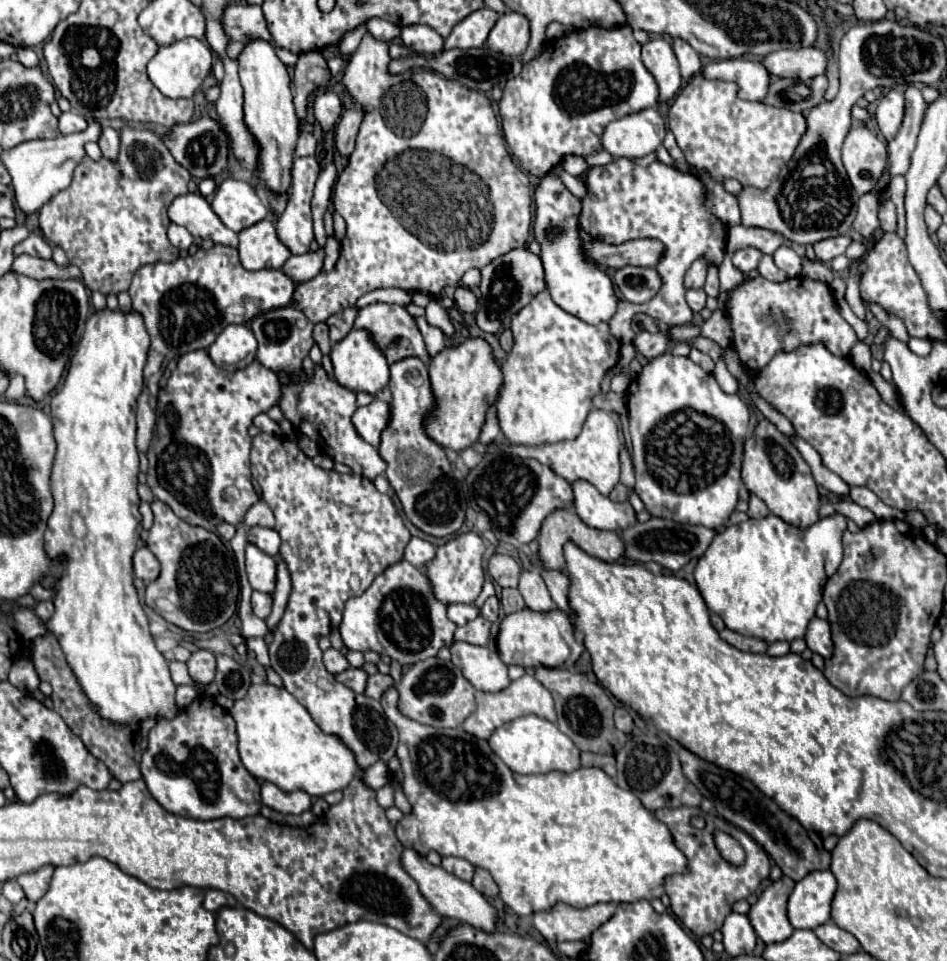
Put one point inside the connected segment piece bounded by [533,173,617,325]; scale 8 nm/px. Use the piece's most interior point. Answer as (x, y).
(581, 287)

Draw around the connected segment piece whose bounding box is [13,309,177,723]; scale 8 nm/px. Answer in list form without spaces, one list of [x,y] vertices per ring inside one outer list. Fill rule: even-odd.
[[[103,309],[103,311],[93,313],[89,317],[89,321],[87,321],[85,335],[79,341],[79,347],[75,349],[73,357],[71,357],[71,365],[69,365],[67,377],[63,381],[63,387],[51,399],[51,421],[53,421],[53,435],[55,435],[55,441],[57,441],[57,455],[55,455],[55,463],[53,463],[53,471],[51,471],[51,491],[53,491],[55,507],[53,507],[53,513],[49,517],[47,531],[45,531],[45,553],[53,561],[65,559],[63,561],[65,569],[63,569],[61,577],[55,583],[55,597],[53,597],[55,613],[53,613],[53,617],[47,623],[43,623],[33,611],[17,609],[15,611],[15,621],[13,621],[15,631],[21,633],[23,639],[33,639],[33,637],[43,635],[45,631],[51,631],[59,639],[59,645],[61,645],[61,649],[63,649],[63,653],[67,657],[67,663],[75,671],[77,681],[83,687],[83,691],[89,697],[89,701],[97,707],[97,711],[99,711],[99,715],[103,719],[109,719],[109,721],[115,721],[115,723],[137,723],[137,721],[143,721],[143,719],[147,719],[151,715],[161,717],[161,719],[171,719],[171,715],[175,715],[175,711],[177,711],[177,707],[175,707],[175,689],[177,687],[171,681],[167,661],[163,659],[163,655],[155,647],[155,641],[153,641],[153,637],[149,633],[147,615],[145,615],[145,611],[143,611],[143,607],[139,603],[137,589],[133,587],[133,561],[131,559],[133,559],[133,553],[137,549],[137,541],[139,541],[139,535],[141,535],[141,529],[143,529],[141,527],[141,513],[139,513],[139,495],[137,495],[139,457],[137,457],[137,447],[135,447],[135,409],[137,409],[135,399],[139,397],[139,393],[143,389],[143,367],[145,367],[145,361],[147,361],[147,347],[149,347],[149,335],[145,331],[143,319],[139,319],[139,315],[135,315],[133,311],[123,315],[121,311],[113,313],[109,309]],[[73,513],[79,513],[83,517],[83,521],[85,521],[85,527],[87,527],[87,533],[81,539],[77,539],[71,533],[71,525],[69,523],[71,523],[71,515]]]

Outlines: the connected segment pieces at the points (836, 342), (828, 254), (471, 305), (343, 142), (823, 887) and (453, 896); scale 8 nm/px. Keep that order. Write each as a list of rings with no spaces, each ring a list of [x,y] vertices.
[[[763,277],[745,279],[729,293],[727,313],[733,327],[733,345],[741,365],[753,373],[759,373],[771,361],[775,351],[781,349],[791,351],[795,347],[821,341],[833,355],[847,357],[859,341],[853,327],[837,311],[835,297],[827,283],[807,277],[787,279],[783,283],[773,283]]]
[[[835,237],[835,239],[823,239],[823,243],[815,243],[813,249],[815,249],[815,257],[817,261],[821,263],[829,263],[831,259],[835,259],[837,255],[843,255],[847,245],[851,243],[849,237]]]
[[[459,285],[459,289],[455,289],[455,303],[463,313],[475,313],[475,309],[477,309],[475,293],[467,287],[461,287],[461,285]]]
[[[353,107],[353,109],[347,109],[341,119],[339,119],[339,125],[337,125],[337,149],[343,157],[349,157],[353,147],[355,147],[355,137],[357,137],[357,131],[361,127],[361,121],[363,121],[363,111],[359,107]]]
[[[813,871],[797,881],[789,895],[789,921],[795,929],[815,929],[831,919],[831,901],[837,891],[837,879],[831,871]]]
[[[403,849],[401,853],[401,865],[403,869],[415,879],[421,895],[427,899],[427,903],[443,917],[449,917],[453,921],[461,921],[461,923],[467,923],[467,925],[473,925],[473,927],[479,927],[483,931],[495,931],[495,907],[491,907],[487,903],[487,899],[469,883],[469,881],[463,881],[451,873],[447,873],[445,869],[437,867],[437,865],[431,865],[423,855],[419,855],[417,851],[413,849]]]

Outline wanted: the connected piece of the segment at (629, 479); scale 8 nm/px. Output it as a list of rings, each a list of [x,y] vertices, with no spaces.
[[[627,449],[621,451],[621,483],[623,483],[627,489],[633,489],[633,485],[635,485],[633,467],[631,467],[631,457],[629,457],[629,451],[627,451]]]

